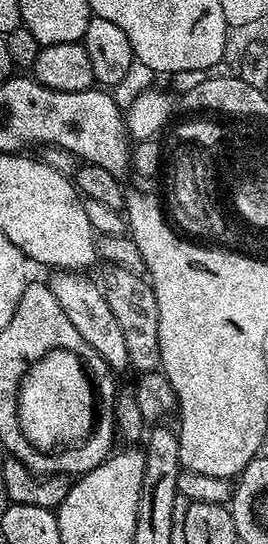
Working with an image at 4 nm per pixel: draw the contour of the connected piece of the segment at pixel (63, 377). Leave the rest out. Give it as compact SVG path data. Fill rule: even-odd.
M65 349L48 352L28 369L19 389L19 426L32 446L50 451L79 443L96 421L96 393L83 361Z

